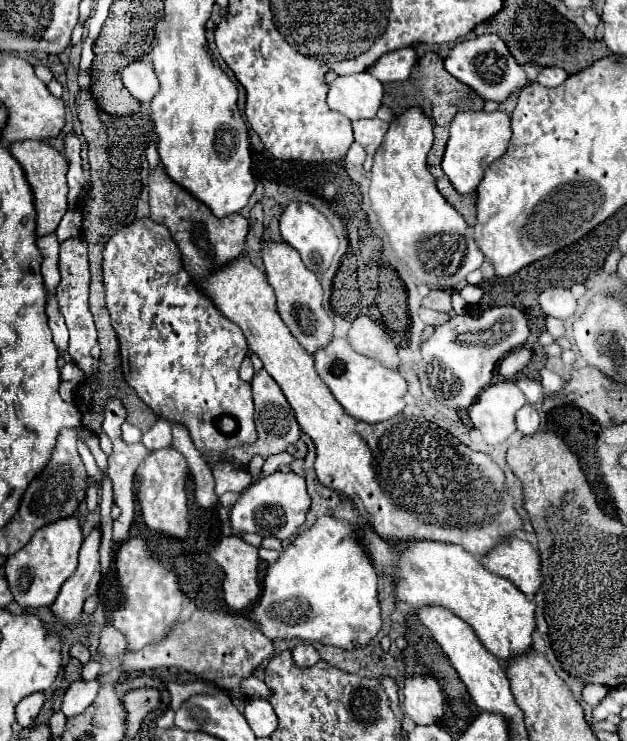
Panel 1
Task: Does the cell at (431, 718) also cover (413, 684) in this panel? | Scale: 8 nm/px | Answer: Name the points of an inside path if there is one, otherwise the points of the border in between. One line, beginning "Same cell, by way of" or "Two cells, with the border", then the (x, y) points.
Same cell, by way of (414, 704)

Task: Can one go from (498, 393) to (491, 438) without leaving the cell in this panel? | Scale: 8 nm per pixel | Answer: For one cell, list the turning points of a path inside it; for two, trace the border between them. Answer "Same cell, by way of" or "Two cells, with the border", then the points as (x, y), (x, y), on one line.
Same cell, by way of (498, 416)

